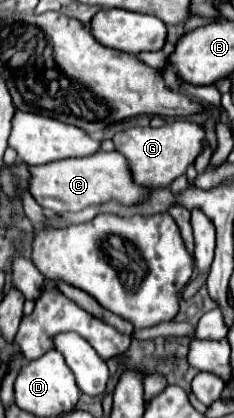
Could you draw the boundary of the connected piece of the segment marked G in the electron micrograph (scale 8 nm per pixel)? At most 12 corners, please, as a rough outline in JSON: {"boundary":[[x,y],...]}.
{"boundary":[[202,126],[128,128],[112,142],[134,184],[170,186],[202,150]]}

